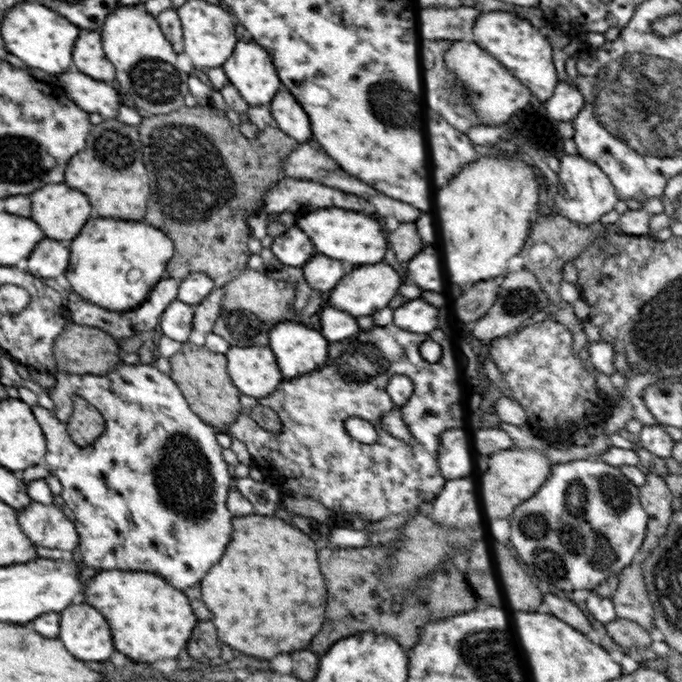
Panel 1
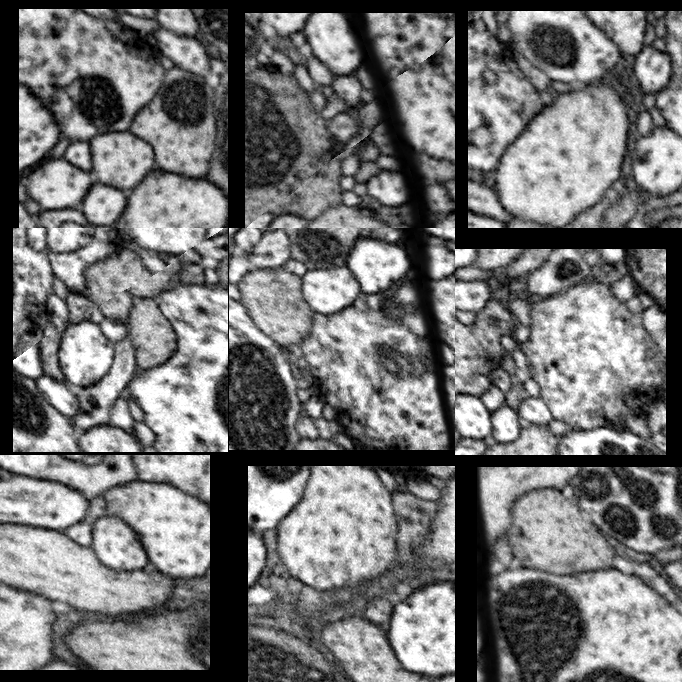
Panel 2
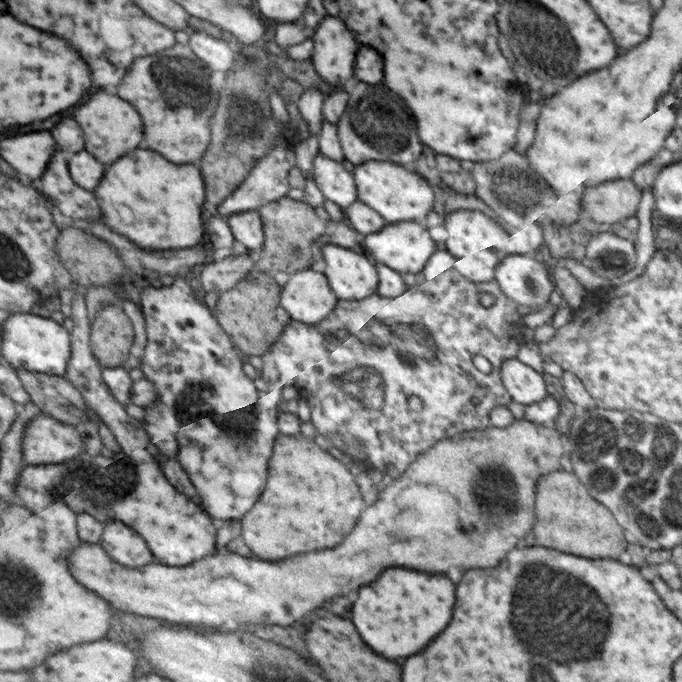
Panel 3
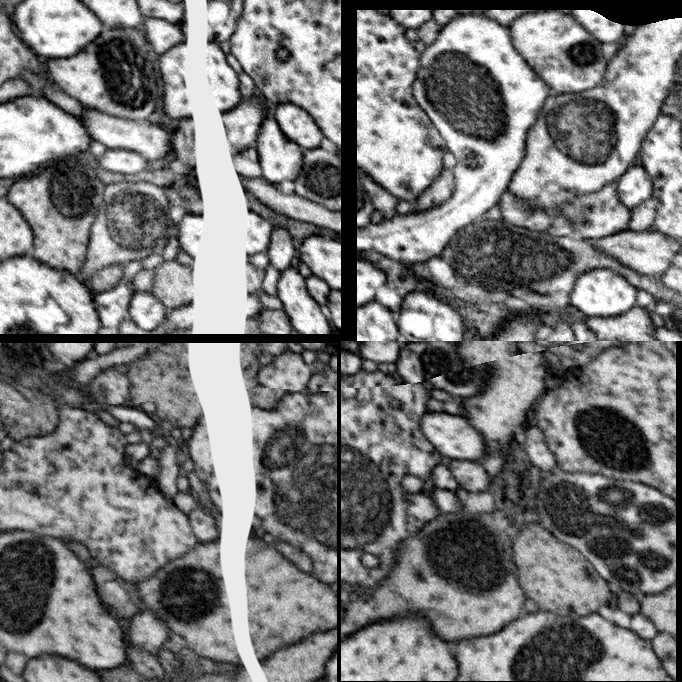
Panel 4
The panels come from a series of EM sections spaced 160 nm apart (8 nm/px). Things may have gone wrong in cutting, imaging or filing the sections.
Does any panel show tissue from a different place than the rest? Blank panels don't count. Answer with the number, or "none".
none

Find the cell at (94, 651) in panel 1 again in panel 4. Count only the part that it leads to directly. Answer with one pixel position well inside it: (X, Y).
(60, 681)

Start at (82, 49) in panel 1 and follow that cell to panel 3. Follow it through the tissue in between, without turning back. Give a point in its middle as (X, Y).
(201, 0)

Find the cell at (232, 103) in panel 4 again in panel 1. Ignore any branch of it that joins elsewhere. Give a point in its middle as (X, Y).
(209, 34)

